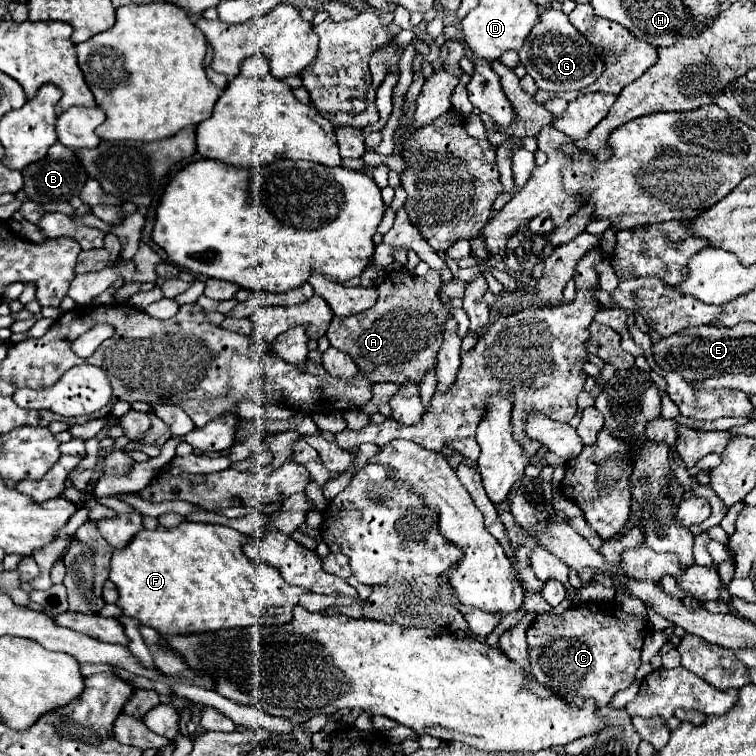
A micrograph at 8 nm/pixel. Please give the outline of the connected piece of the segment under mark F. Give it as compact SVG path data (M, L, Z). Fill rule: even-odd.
M183 522L177 528L143 528L125 548L113 552L109 580L117 584L119 590L117 606L123 608L125 616L137 618L141 624L169 636L287 624L293 618L293 606L297 606L299 596L307 590L301 586L285 584L279 570L267 562L251 560L245 554L247 542L249 536L221 524Z

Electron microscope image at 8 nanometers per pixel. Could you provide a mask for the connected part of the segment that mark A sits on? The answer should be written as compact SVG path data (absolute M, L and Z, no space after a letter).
M429 270L423 278L409 272L387 274L377 286L379 300L371 310L347 318L333 316L327 330L329 344L347 352L369 382L421 382L425 372L435 364L449 318L439 300L439 286L441 276L437 270Z

